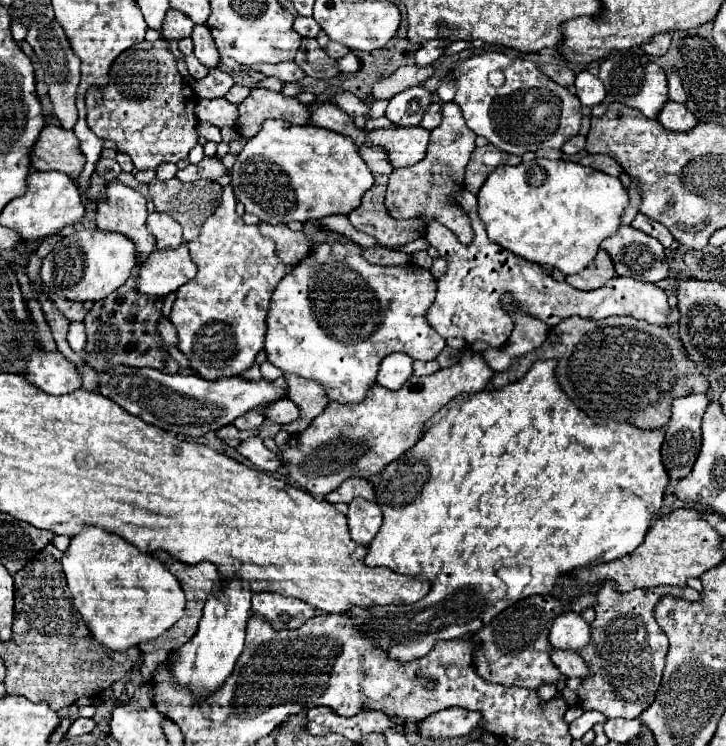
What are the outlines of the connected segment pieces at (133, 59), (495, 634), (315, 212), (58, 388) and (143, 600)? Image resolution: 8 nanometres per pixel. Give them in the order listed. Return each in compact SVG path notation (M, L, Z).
M168 40L156 42L140 42L128 50L124 50L110 68L110 82L106 86L92 86L86 92L86 110L88 110L88 126L90 130L104 140L112 140L120 152L128 154L136 166L136 170L156 170L162 162L180 162L188 156L190 148L198 142L196 124L198 118L194 114L194 106L198 96L192 92L190 84L184 84L176 68L176 58L170 52Z
M538 594L516 602L514 606L506 608L490 626L478 630L474 634L474 668L476 674L482 676L486 682L496 682L504 686L522 686L528 690L538 690L542 684L558 684L562 674L554 662L550 662L550 642L548 632L558 614L570 612L572 604L566 600L558 600L550 594Z
M266 120L262 130L246 142L232 170L232 188L236 200L246 206L248 214L256 214L266 224L288 224L294 220L308 222L332 214L348 214L360 204L360 198L374 186L374 176L360 158L354 140L338 132L312 124L294 126L286 120Z
M42 352L30 358L26 378L48 394L68 394L80 388L80 376L60 352Z
M88 526L78 536L74 536L70 540L68 550L62 556L62 568L76 610L80 612L88 630L94 634L94 640L106 646L108 650L122 652L128 650L130 646L154 640L168 628L172 628L182 616L186 602L184 592L178 580L160 564L160 560L156 560L150 554L142 554L136 546L132 546L124 538L104 532L102 528Z

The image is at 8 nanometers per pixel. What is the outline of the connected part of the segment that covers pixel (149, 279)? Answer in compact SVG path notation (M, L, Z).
M188 244L170 250L154 250L150 260L140 266L138 290L152 296L168 296L196 276L198 268L190 258Z

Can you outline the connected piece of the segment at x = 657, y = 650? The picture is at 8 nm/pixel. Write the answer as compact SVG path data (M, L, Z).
M614 582L602 584L596 594L596 620L590 626L592 640L590 646L580 652L590 666L590 678L578 690L584 710L598 710L608 718L636 718L654 702L668 652L668 636L654 620L654 606L662 596L680 596L688 602L696 602L700 592L689 586L670 585L618 592Z

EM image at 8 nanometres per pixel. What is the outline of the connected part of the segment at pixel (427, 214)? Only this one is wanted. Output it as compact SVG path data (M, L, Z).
M456 102L442 104L442 124L430 132L430 144L428 154L422 162L410 166L410 168L398 168L390 174L388 190L386 190L386 208L394 218L414 218L422 216L424 220L440 220L444 226L456 232L460 242L472 240L472 228L470 218L462 214L460 206L450 204L448 194L464 190L464 166L470 160L476 134L466 126L460 106Z

